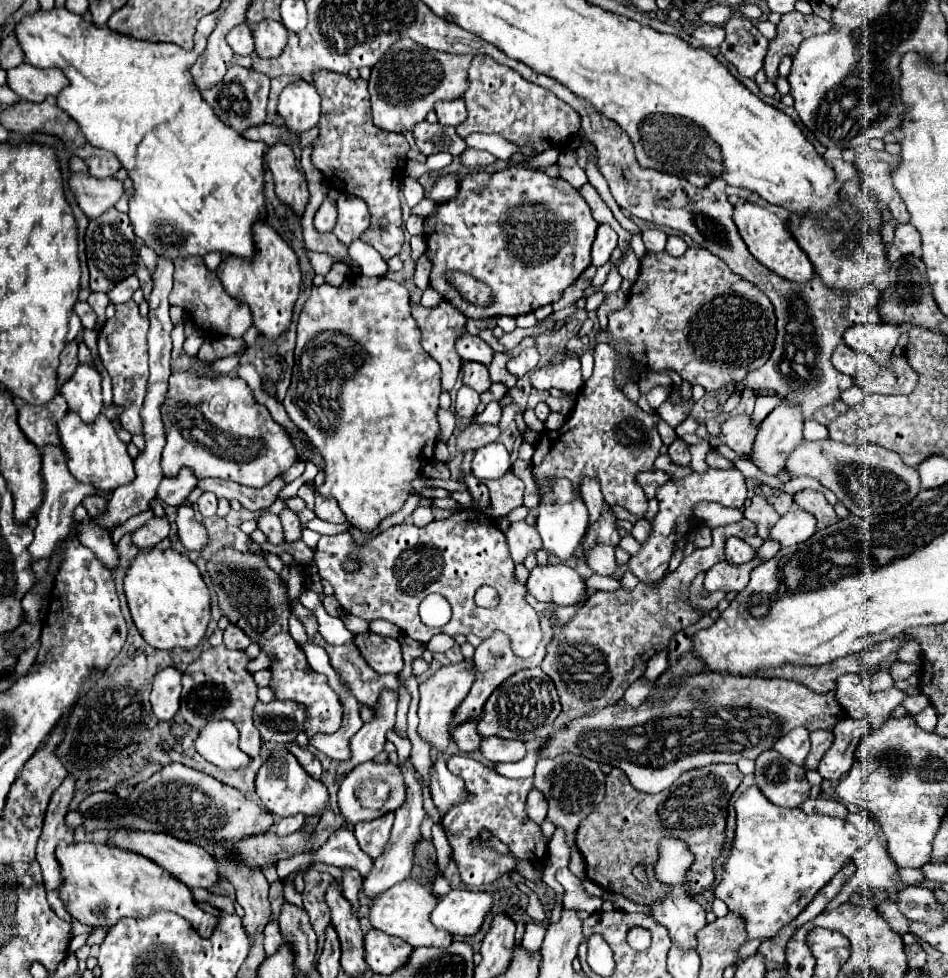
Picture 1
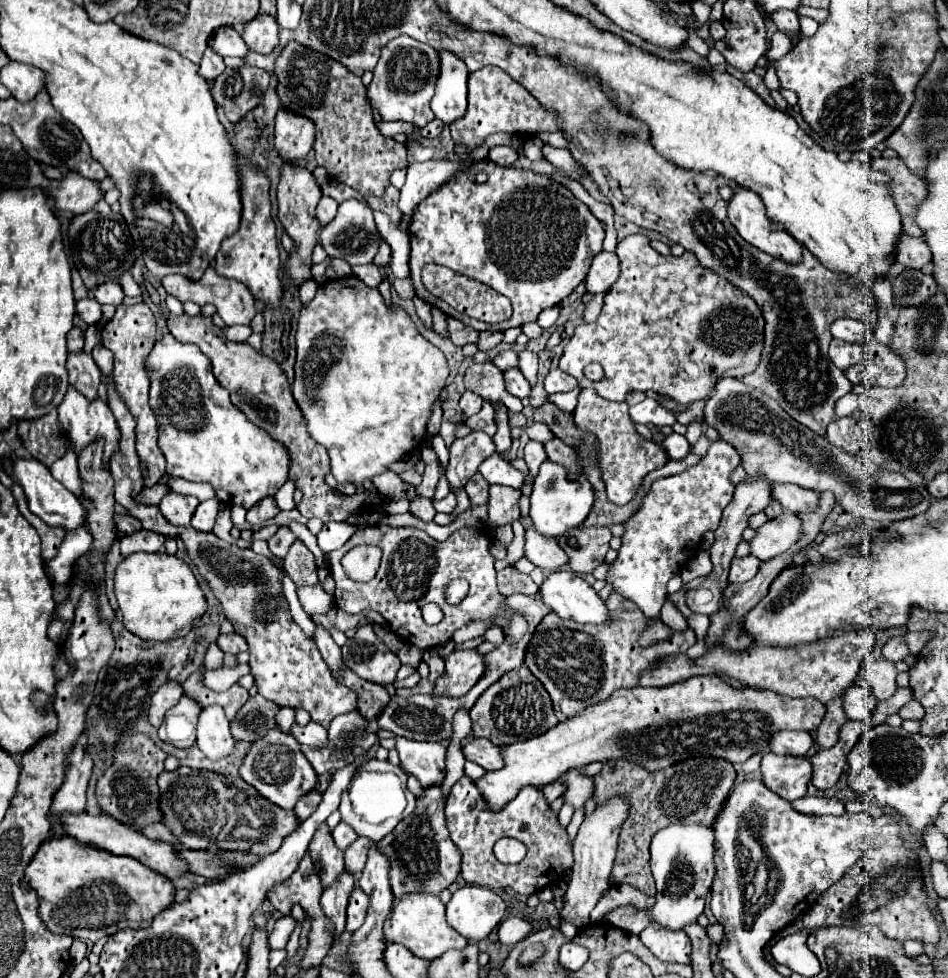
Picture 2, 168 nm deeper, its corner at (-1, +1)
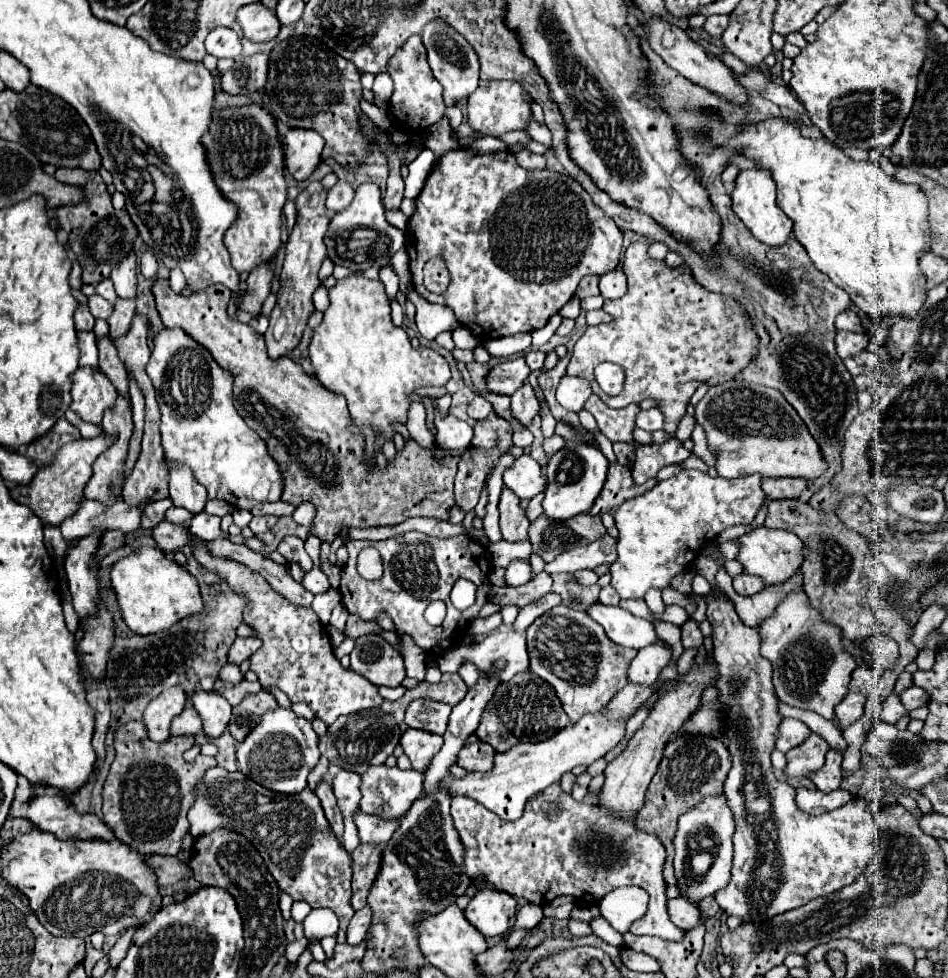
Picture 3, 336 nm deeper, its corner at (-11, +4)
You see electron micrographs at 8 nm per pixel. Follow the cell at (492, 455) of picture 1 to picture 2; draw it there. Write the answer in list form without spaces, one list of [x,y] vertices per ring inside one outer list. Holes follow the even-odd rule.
[[[497,453],[491,455],[479,467],[479,473],[487,479],[489,485],[497,483],[497,485],[507,485],[507,487],[513,487],[513,489],[521,489],[523,483],[525,483],[525,473],[515,469],[511,463],[503,461]]]

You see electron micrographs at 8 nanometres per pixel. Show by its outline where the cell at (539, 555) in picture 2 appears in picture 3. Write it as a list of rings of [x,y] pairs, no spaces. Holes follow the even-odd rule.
[[[603,536],[603,540],[597,540],[595,544],[589,544],[585,548],[573,548],[563,554],[559,554],[553,562],[545,564],[545,572],[559,574],[559,572],[577,572],[583,568],[597,568],[599,564],[611,564],[617,558],[615,550],[615,538]]]

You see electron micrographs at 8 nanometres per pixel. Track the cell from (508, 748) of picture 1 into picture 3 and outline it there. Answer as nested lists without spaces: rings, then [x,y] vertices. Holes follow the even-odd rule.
[[[487,742],[467,744],[459,752],[459,766],[469,772],[489,772],[495,764],[495,748]]]

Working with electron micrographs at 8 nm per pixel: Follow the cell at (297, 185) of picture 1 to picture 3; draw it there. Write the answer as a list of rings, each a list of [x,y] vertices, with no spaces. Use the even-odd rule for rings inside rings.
[[[319,180],[309,182],[305,190],[299,192],[299,196],[295,198],[295,206],[297,206],[297,224],[287,240],[287,254],[285,254],[285,262],[283,262],[283,272],[281,272],[281,290],[277,294],[277,304],[269,316],[269,330],[265,332],[265,344],[267,344],[267,352],[271,358],[279,358],[285,356],[289,350],[293,350],[299,340],[301,334],[305,330],[307,318],[313,312],[313,292],[317,290],[319,282],[319,266],[323,262],[323,258],[327,256],[327,248],[325,248],[325,234],[329,228],[329,216],[327,216],[327,208],[325,208],[325,196],[327,190],[323,188],[323,184]]]

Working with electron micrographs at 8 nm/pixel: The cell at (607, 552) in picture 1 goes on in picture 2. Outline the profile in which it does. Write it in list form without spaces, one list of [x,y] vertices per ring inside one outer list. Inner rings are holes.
[[[573,527],[573,531],[557,537],[557,543],[569,555],[573,573],[591,573],[609,551],[611,537],[607,527]]]

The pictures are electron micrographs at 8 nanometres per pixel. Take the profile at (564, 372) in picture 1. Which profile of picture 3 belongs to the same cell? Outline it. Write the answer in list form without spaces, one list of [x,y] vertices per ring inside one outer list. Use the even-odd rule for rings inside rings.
[[[565,374],[557,386],[557,402],[571,412],[581,410],[589,396],[591,396],[591,386],[587,384],[587,380],[577,376]]]

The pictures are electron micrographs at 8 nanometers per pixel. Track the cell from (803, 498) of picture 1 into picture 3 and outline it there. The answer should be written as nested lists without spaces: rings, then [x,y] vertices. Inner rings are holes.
[[[767,478],[763,480],[761,488],[769,500],[799,498],[801,492],[807,490],[807,480],[803,478]]]

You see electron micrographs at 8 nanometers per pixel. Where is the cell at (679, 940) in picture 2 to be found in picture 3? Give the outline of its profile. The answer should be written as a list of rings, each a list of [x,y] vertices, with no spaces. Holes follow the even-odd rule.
[[[551,784],[551,788],[535,794],[527,802],[527,810],[523,816],[515,822],[501,822],[495,814],[491,814],[483,804],[469,796],[455,796],[451,802],[451,816],[453,824],[461,836],[461,842],[465,846],[465,866],[471,880],[485,878],[489,884],[493,884],[497,890],[503,890],[515,898],[527,900],[531,904],[547,904],[549,900],[571,894],[575,898],[581,898],[589,904],[599,904],[599,900],[611,892],[613,888],[637,884],[645,888],[651,896],[647,916],[633,922],[631,932],[633,934],[651,934],[659,936],[669,942],[681,942],[685,938],[685,930],[677,928],[669,914],[667,914],[667,898],[663,888],[663,862],[665,862],[665,848],[655,836],[647,832],[639,832],[633,824],[633,820],[627,820],[629,824],[623,824],[621,820],[611,818],[603,806],[599,806],[597,796],[591,800],[585,798],[583,802],[575,802],[569,794],[561,790],[559,784]]]

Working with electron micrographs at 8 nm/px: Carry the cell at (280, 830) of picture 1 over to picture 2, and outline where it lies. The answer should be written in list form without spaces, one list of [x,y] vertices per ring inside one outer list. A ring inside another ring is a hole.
[[[317,783],[315,791],[309,791],[309,795],[303,795],[297,805],[295,805],[295,813],[299,815],[299,819],[303,821],[305,817],[309,817],[315,809],[317,809],[317,803],[321,803],[321,787]]]

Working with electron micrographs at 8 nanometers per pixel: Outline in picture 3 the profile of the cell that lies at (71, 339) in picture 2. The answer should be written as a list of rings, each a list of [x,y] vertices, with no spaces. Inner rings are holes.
[[[79,304],[77,312],[75,312],[75,328],[77,328],[77,332],[83,332],[83,330],[91,332],[93,326],[95,326],[95,318],[91,316],[89,308],[85,304]]]

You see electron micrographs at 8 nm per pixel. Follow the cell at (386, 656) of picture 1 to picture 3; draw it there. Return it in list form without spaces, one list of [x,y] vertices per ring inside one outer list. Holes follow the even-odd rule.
[[[361,636],[355,640],[351,670],[377,686],[399,686],[405,678],[403,656],[381,636]]]

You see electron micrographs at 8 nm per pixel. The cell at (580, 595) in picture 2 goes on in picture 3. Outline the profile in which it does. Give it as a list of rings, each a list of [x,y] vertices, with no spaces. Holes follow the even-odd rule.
[[[599,600],[591,604],[581,602],[581,608],[607,630],[607,636],[613,642],[625,648],[641,650],[647,644],[653,644],[655,640],[659,640],[653,630],[653,624],[649,620],[633,616],[629,610],[623,610],[619,606],[605,606]]]

